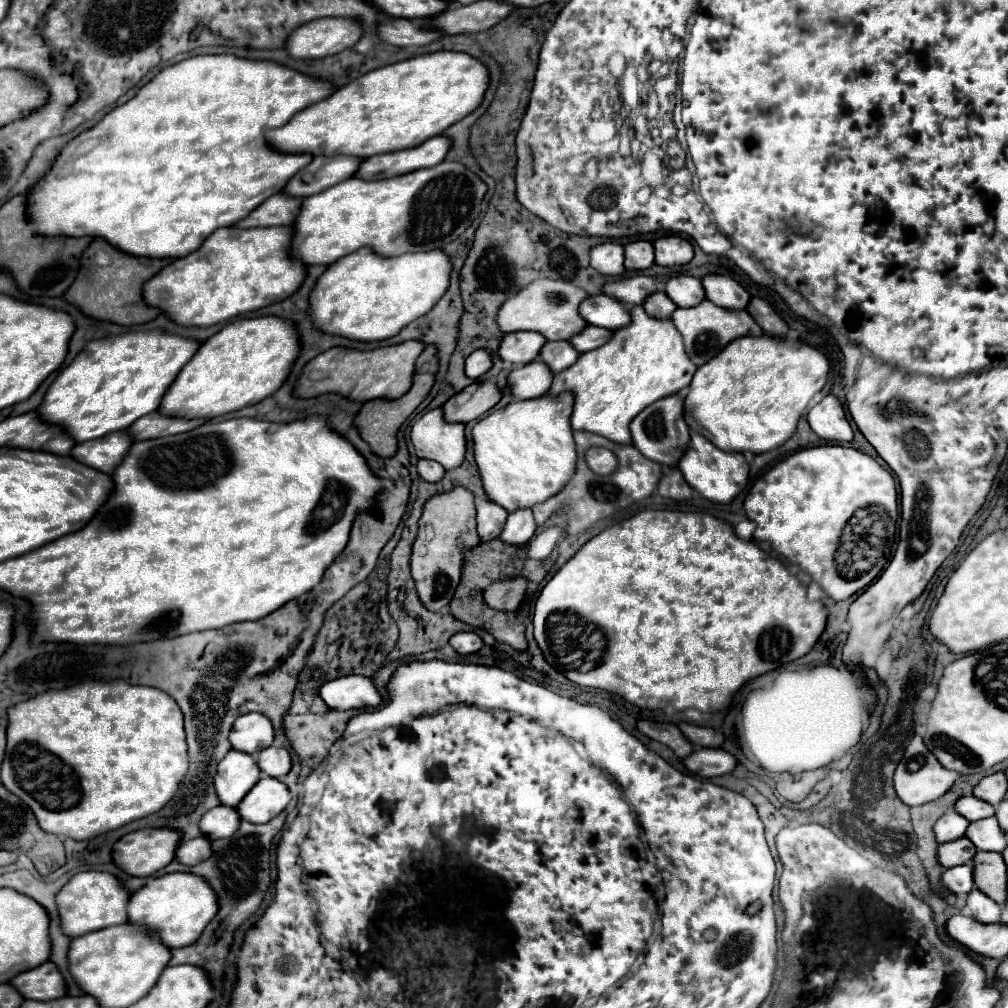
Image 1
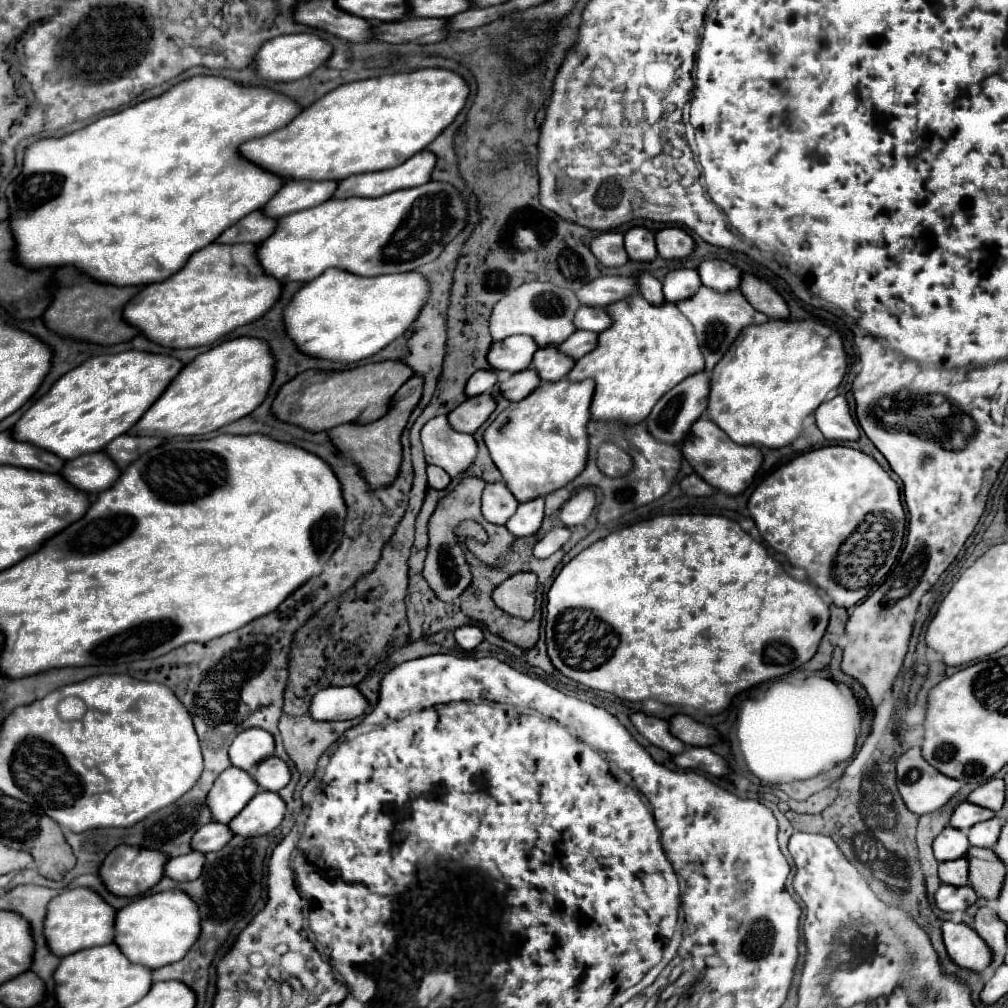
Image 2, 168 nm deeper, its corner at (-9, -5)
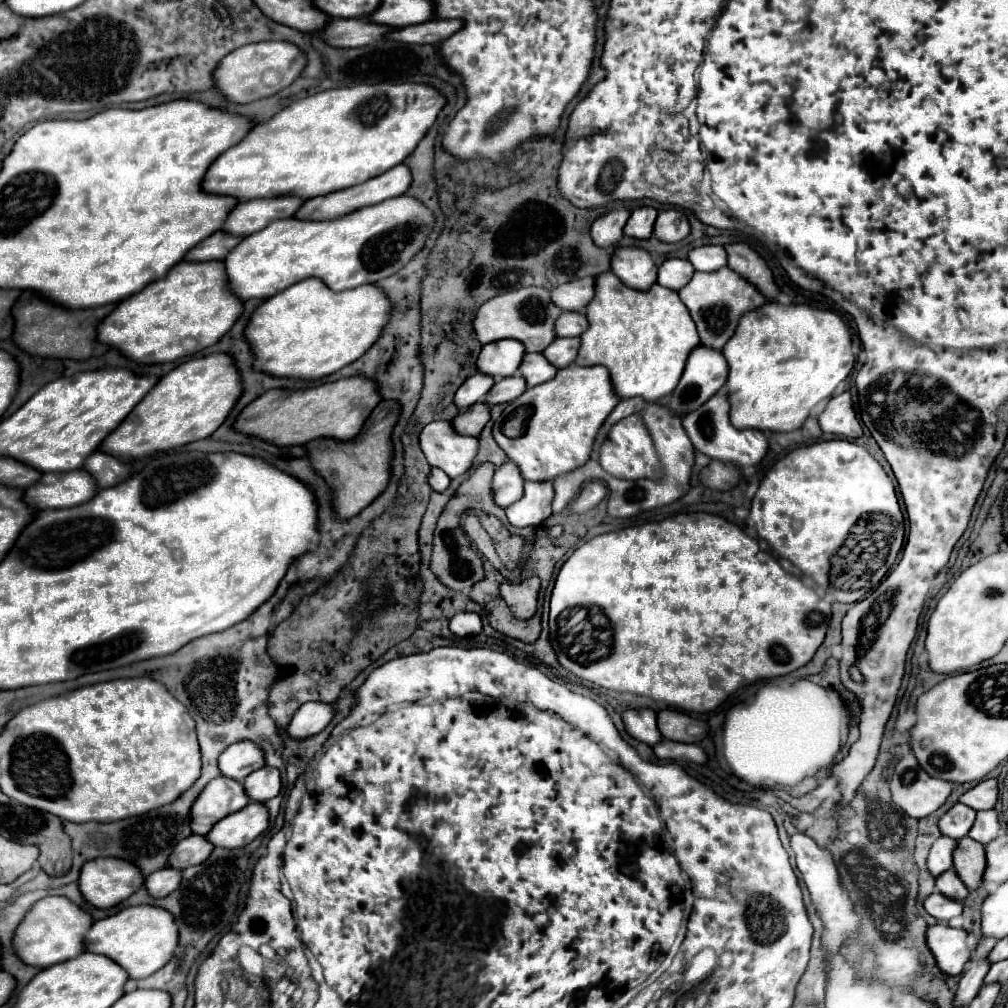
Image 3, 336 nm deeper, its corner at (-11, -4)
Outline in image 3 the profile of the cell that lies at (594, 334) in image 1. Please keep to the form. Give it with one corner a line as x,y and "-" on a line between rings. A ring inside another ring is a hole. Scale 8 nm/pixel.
557,338
549,348
545,348
545,356
557,368
565,368
573,364
573,360
577,358
579,346
581,346
581,338

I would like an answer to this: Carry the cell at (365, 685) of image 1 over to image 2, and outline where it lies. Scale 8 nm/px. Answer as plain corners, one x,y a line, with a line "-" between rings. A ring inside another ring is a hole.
327,687
313,697
309,715
315,721
345,721
363,715
365,709
367,699
355,687

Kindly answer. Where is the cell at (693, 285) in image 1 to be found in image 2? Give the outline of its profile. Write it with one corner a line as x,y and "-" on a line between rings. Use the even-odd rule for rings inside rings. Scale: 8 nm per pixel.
675,269
669,271
663,279
663,295
667,301
673,303
689,299
691,295
695,295
699,287
701,287
701,279
695,269

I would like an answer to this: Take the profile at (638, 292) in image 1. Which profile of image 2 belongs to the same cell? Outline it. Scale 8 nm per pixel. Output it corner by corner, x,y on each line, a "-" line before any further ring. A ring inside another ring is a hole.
597,277
591,283
585,283
581,289
577,289
575,297
579,297
581,305
605,307
625,299
635,291
637,283
633,277

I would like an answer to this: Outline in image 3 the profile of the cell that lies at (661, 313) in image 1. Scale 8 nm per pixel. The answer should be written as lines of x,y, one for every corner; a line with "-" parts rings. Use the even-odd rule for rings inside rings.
617,248
611,272
629,288
649,290
657,282
657,266
643,248

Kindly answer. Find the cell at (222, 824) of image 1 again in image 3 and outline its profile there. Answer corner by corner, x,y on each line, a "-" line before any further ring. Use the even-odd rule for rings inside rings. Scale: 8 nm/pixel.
191,834
189,838
181,840
181,844
177,844
177,848
173,850
173,856
169,858
169,866
185,870
193,864
201,864
209,858
213,848
215,846
207,840
207,836

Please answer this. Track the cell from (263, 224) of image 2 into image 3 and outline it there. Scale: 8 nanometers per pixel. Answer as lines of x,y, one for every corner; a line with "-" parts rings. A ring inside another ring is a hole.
225,230
215,232
213,236
205,238
201,244
197,244
195,248
191,248
185,254
185,260
191,262
205,262
205,260
219,260
225,258
245,236
233,236

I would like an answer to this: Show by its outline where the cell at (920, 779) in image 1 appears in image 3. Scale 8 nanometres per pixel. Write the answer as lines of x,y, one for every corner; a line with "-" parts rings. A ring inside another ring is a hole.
907,754
895,766
891,778
893,802
913,818
925,818
941,808
947,796
953,792
953,784
929,776
917,762
915,754

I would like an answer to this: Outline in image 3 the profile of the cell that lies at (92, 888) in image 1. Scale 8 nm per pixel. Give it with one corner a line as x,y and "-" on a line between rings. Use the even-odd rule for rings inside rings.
47,896
39,900
31,912
25,916
21,926
15,932
15,948
17,956
31,966
47,968
71,958
77,958
87,950
85,934
93,926
93,916
85,912
81,906
71,902
65,896

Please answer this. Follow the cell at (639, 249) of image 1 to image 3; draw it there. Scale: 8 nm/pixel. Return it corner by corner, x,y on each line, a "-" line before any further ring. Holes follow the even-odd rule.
637,208
625,224
625,236
637,240
649,240
653,234
655,220
657,220
655,208

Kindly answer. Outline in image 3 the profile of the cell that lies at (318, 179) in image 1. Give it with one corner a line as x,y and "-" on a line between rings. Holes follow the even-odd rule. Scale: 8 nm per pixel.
275,196
275,198
253,198
253,200
243,200
239,202
237,208
227,216
227,222
223,228
229,228
229,232
241,232
241,236
253,234
265,224
285,218
285,216
295,216
295,212
305,204
305,198
299,196

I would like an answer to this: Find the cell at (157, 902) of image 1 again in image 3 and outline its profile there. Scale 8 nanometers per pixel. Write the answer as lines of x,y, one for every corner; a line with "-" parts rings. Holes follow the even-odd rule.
153,904
129,906
109,918
97,920
89,930
89,950
117,960
129,972
129,978
135,980
161,970
173,958
177,942
179,934
171,912

